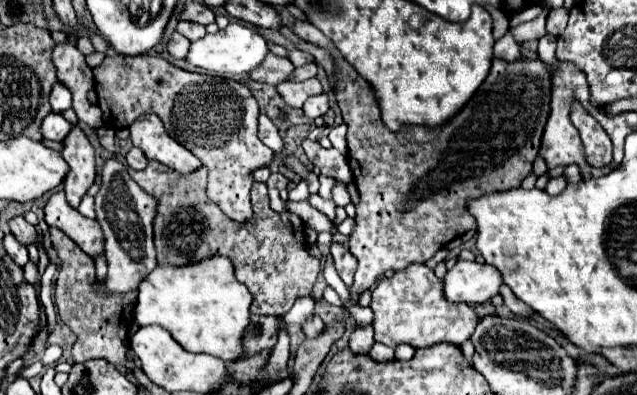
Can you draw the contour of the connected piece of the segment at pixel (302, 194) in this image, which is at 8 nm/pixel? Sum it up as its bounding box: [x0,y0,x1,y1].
[289,179,309,201]

